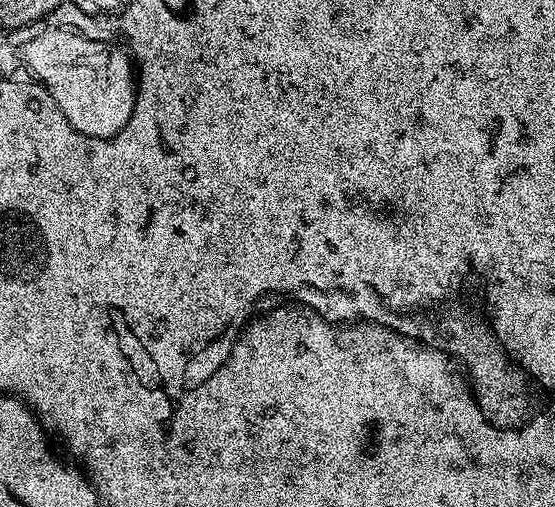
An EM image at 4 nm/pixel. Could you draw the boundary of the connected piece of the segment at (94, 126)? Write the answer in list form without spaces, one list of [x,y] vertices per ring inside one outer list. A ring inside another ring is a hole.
[[[53,26],[22,42],[19,59],[47,87],[76,132],[112,139],[123,130],[136,103],[136,77],[129,52],[112,41],[94,39],[69,27]]]

